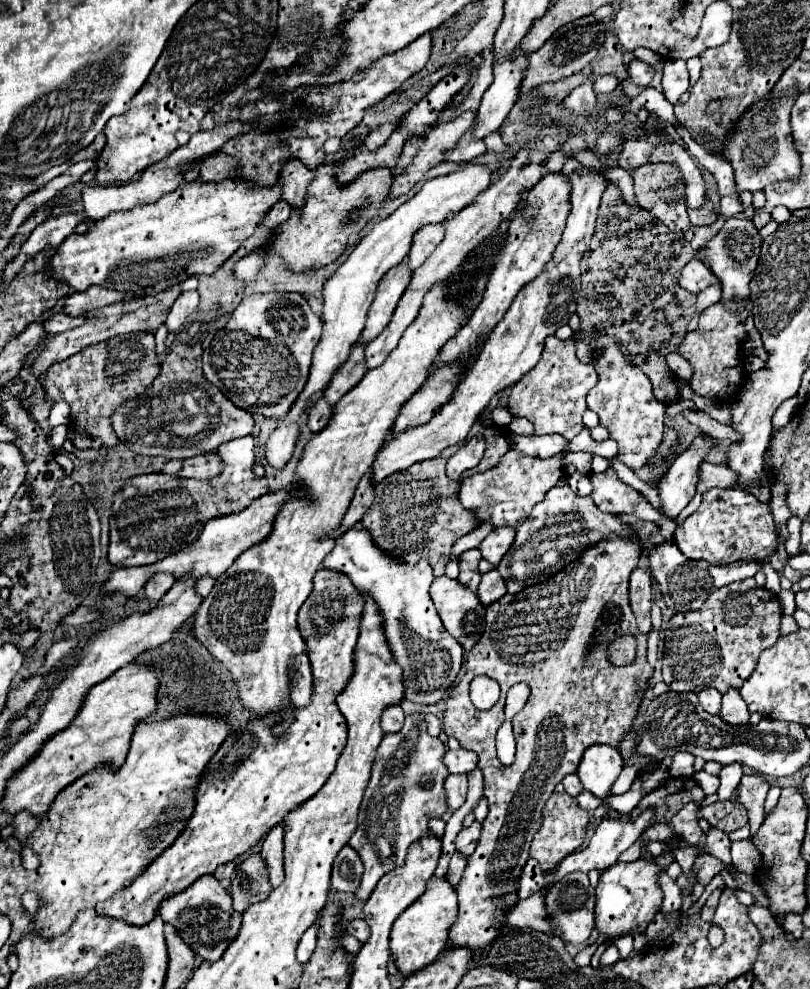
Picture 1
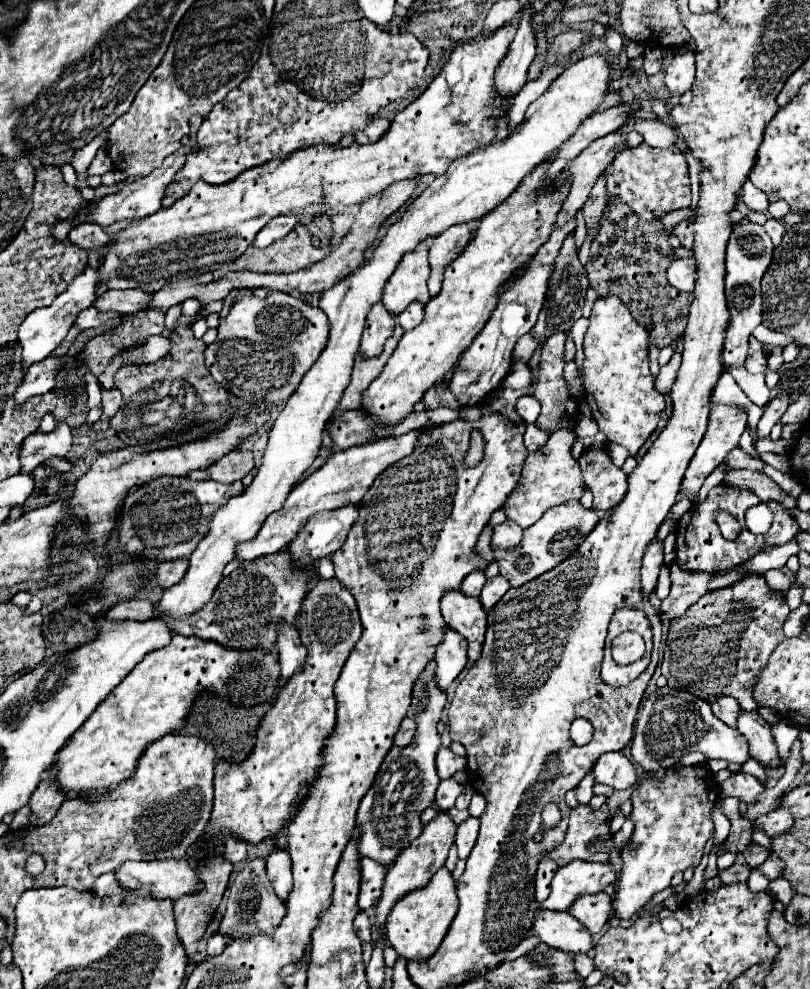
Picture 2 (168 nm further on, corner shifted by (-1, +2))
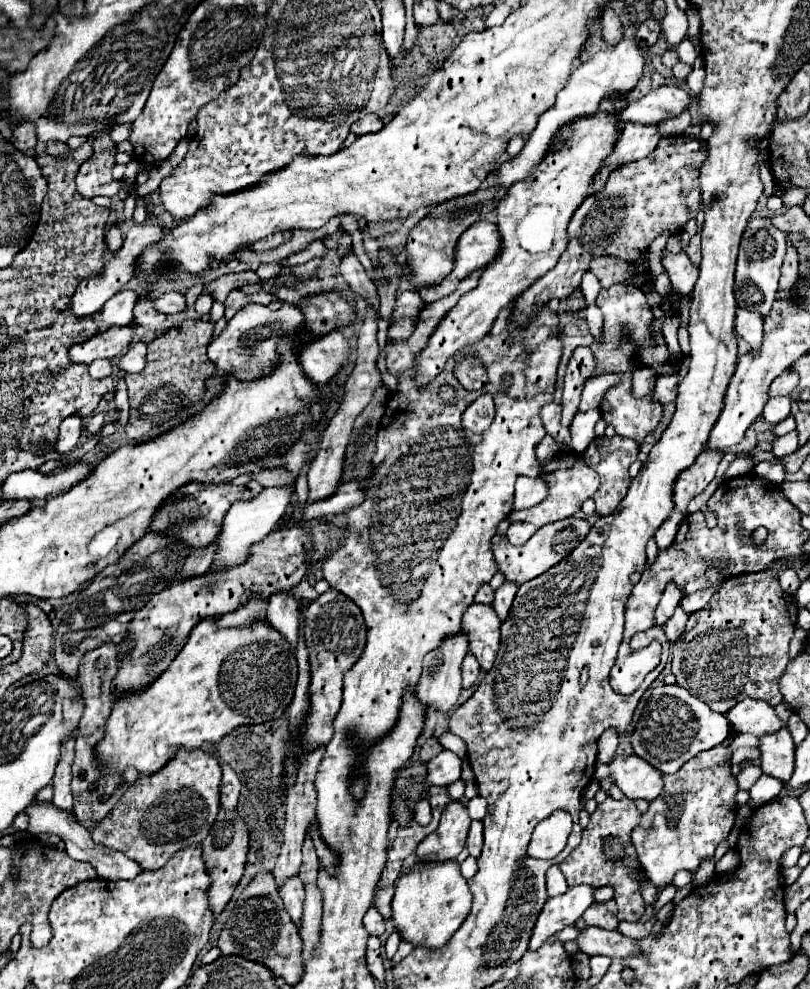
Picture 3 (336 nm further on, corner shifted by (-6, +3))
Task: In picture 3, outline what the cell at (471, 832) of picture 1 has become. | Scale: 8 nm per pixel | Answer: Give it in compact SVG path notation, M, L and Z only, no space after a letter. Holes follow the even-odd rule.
M474 820L474 822L470 824L466 848L470 850L470 856L474 856L474 858L480 856L480 850L482 850L482 822L480 822L480 820Z

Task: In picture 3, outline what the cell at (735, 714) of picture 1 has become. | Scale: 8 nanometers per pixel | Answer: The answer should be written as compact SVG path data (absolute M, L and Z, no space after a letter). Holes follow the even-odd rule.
M786 728L760 738L760 768L764 774L788 782L794 772L794 740Z

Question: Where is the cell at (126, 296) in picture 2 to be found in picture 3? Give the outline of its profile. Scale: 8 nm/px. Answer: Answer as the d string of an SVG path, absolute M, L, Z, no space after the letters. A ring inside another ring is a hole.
M164 292L164 294L156 296L152 302L154 302L154 308L156 308L158 312L164 312L164 314L182 312L184 306L186 306L184 296L178 294L178 292Z

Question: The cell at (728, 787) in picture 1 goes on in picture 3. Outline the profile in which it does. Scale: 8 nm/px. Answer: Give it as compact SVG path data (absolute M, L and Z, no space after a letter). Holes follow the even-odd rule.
M762 774L760 780L750 788L750 804L752 806L762 806L766 802L770 802L774 796L778 796L782 790L782 782L768 776L768 774Z

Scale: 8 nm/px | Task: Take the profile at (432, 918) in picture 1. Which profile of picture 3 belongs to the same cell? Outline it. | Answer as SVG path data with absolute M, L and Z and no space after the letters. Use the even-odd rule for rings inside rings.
M456 860L442 864L420 864L402 874L396 884L392 900L392 922L402 940L414 944L414 948L440 948L466 920L470 904L472 894L460 874L460 866L456 864Z

